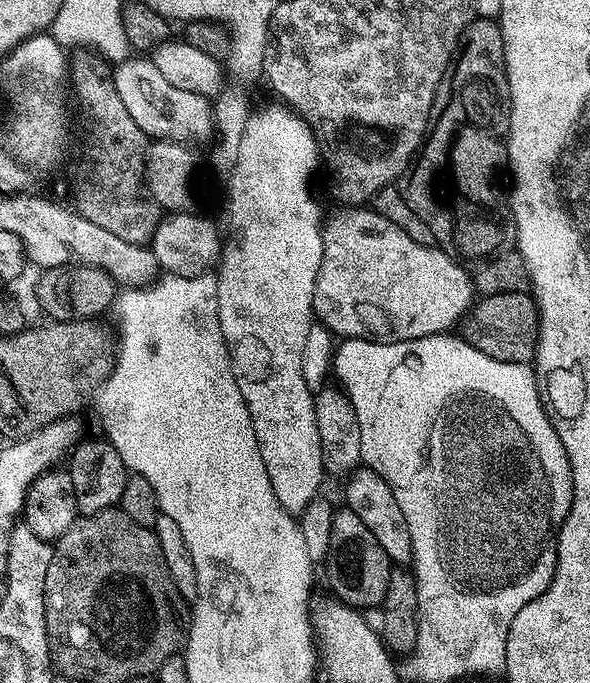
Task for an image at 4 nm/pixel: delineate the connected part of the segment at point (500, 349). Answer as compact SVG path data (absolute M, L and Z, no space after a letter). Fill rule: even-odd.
M528 292L480 296L464 313L458 324L458 332L467 344L474 346L474 350L490 358L498 358L498 362L531 365L536 355L538 335L535 299Z

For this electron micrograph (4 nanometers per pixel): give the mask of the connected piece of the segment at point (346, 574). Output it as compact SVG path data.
M341 506L332 513L330 546L324 555L322 567L328 571L328 584L336 595L333 597L350 608L365 610L379 609L383 605L394 565L386 550L378 546L378 538L374 538L374 534L370 534L369 528L362 523L362 518L358 518L352 508Z

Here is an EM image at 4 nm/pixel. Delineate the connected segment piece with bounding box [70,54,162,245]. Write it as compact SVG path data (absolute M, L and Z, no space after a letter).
M90 55L94 56L80 56L70 64L70 78L72 74L72 80L76 83L76 96L84 107L85 118L92 120L92 125L88 128L88 153L85 154L84 161L76 172L76 181L72 184L71 203L77 212L90 218L90 222L98 222L98 226L110 230L110 234L118 234L118 238L125 242L147 245L162 219L162 209L152 197L148 181L144 177L150 138L130 116L130 110L126 108L126 102L122 100L116 88L115 79L110 75L110 68L107 68L109 65L99 55Z

